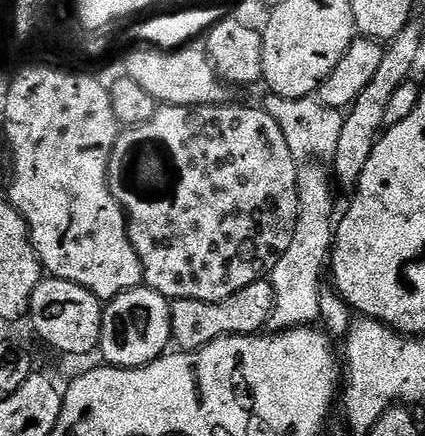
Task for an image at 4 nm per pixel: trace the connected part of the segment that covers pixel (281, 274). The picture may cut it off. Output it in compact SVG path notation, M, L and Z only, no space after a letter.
M265 95L262 107L265 112L282 126L282 134L286 137L286 146L290 146L290 154L296 159L296 173L298 174L298 222L294 226L294 238L290 238L290 246L282 258L278 258L274 269L274 283L276 286L276 305L272 311L270 321L271 327L276 330L286 328L299 328L301 326L312 326L319 321L319 290L322 287L320 275L325 275L326 265L330 260L330 253L334 243L334 216L332 220L332 188L333 177L329 169L323 168L318 161L312 160L315 156L326 156L332 158L341 137L345 113L338 108L326 106L322 101L316 99L315 95L303 96L302 98L282 98L281 96Z

